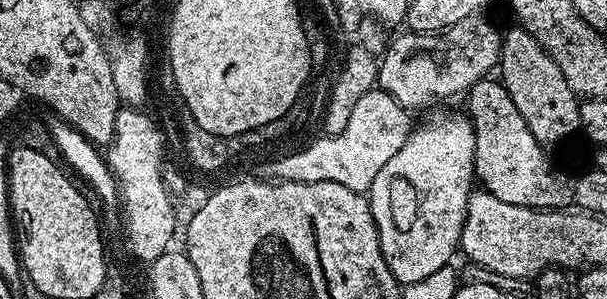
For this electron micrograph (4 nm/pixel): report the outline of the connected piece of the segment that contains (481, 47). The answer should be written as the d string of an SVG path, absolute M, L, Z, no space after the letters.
M470 16L469 18L465 18L461 22L457 22L451 28L447 29L445 32L437 32L434 34L424 34L421 32L412 32L408 31L406 33L407 36L399 36L390 41L388 43L385 51L382 53L381 59L378 61L377 64L377 84L380 89L383 89L387 93L389 93L392 98L396 100L400 104L401 107L406 108L408 110L414 110L414 108L427 108L430 109L432 106L430 104L435 104L438 100L447 100L450 96L455 96L458 92L466 93L470 90L478 80L482 80L482 78L486 77L488 73L492 71L498 65L499 62L499 49L501 47L501 31L499 32L499 28L495 24L490 24L489 21L483 20L487 18L479 18Z

